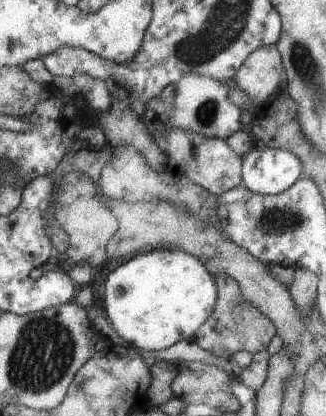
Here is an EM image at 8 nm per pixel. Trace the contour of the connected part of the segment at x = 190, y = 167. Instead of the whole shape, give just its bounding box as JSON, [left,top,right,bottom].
[156,123,242,197]

